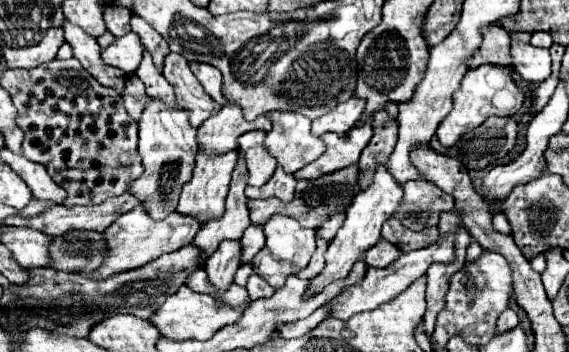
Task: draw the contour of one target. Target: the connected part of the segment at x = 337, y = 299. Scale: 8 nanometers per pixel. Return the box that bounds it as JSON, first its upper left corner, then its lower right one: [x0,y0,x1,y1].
[326,212,462,320]

